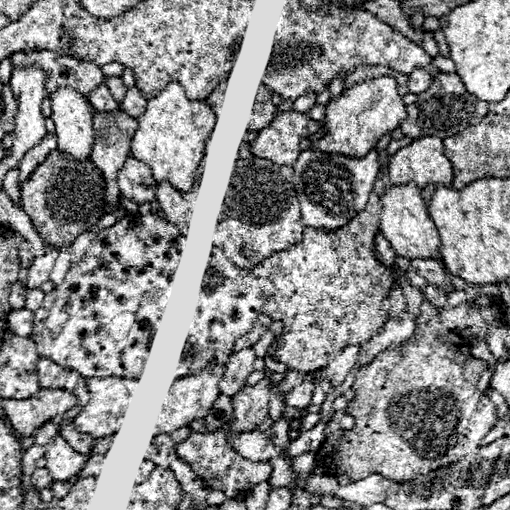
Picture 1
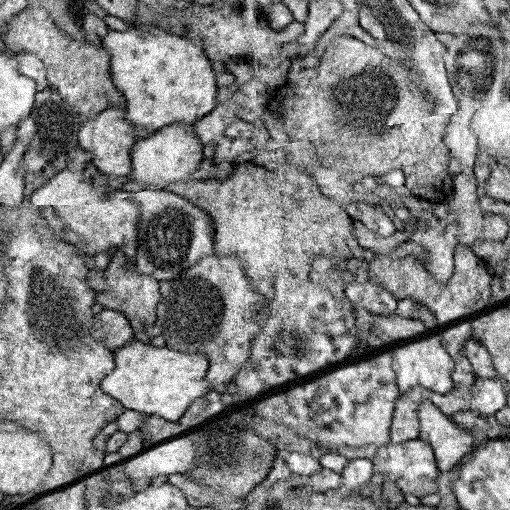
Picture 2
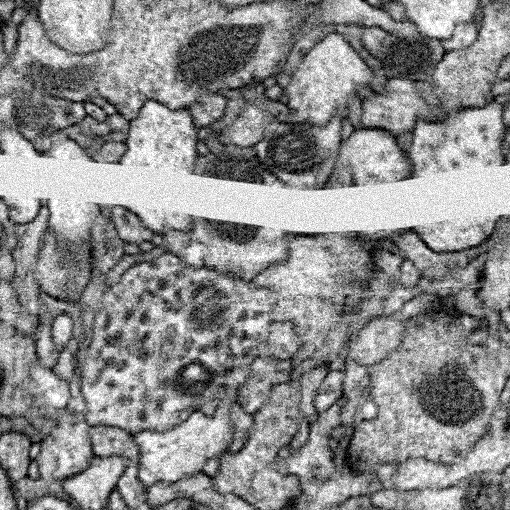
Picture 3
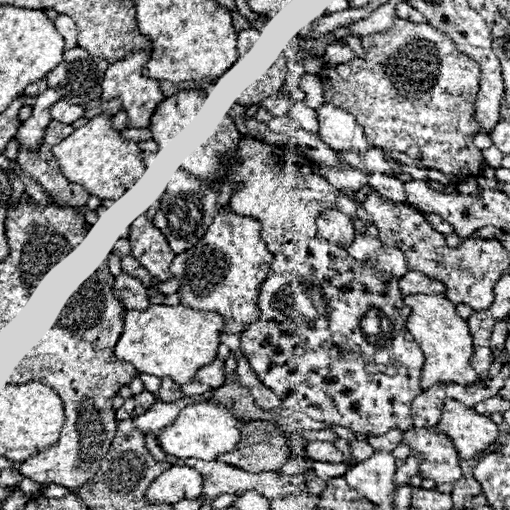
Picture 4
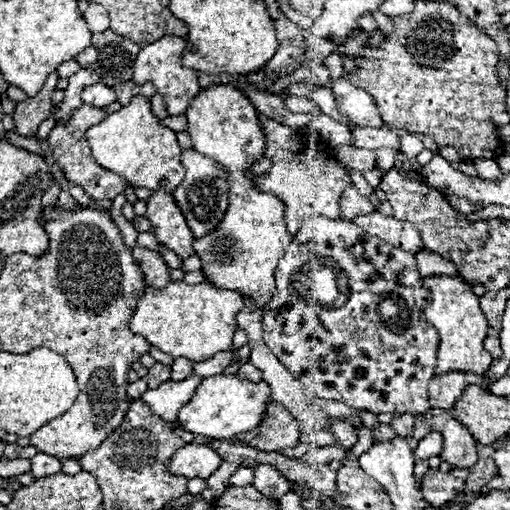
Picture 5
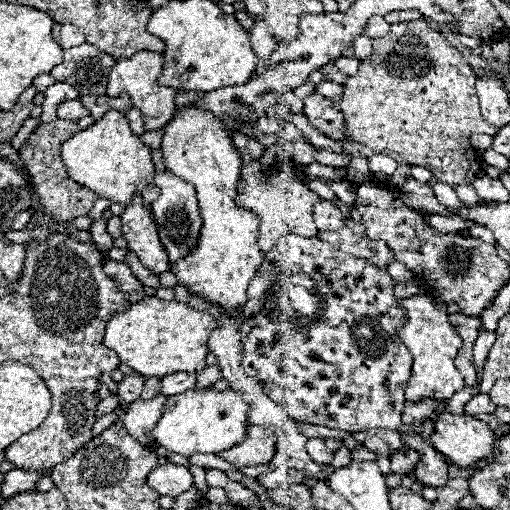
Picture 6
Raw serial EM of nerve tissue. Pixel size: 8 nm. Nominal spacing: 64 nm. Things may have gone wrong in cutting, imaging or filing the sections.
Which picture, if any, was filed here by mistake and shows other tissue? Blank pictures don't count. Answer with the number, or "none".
none

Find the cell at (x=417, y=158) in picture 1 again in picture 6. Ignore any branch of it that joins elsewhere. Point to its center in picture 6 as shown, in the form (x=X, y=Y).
(x=138, y=76)

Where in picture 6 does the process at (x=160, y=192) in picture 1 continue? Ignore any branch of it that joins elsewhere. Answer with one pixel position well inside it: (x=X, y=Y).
(x=196, y=146)

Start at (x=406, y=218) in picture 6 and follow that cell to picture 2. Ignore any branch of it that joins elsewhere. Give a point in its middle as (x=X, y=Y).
(x=457, y=306)

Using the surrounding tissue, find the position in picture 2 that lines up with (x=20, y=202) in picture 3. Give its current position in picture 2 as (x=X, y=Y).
(x=162, y=501)

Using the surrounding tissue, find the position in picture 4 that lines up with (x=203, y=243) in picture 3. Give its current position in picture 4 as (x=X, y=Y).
(x=230, y=303)

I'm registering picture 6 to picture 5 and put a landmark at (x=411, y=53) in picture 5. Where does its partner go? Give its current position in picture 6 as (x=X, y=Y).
(x=385, y=73)

